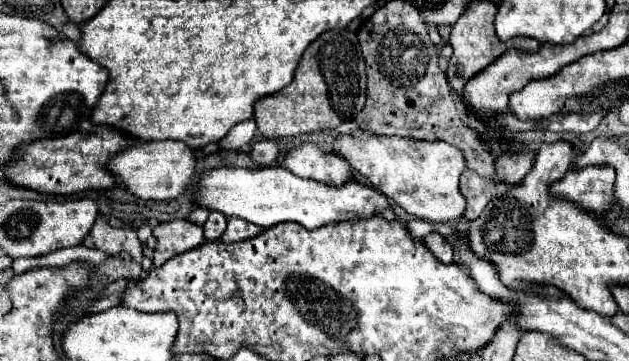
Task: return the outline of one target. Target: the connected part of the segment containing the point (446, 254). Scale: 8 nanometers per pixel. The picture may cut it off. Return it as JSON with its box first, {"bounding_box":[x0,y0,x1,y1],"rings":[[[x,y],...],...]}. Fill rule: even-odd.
{"bounding_box":[423,233,453,263],"rings":[[[429,233],[425,239],[423,239],[423,243],[427,245],[427,249],[441,261],[441,263],[451,263],[453,261],[453,247],[451,247],[451,243],[445,239],[445,237],[441,237],[439,233]]]}

